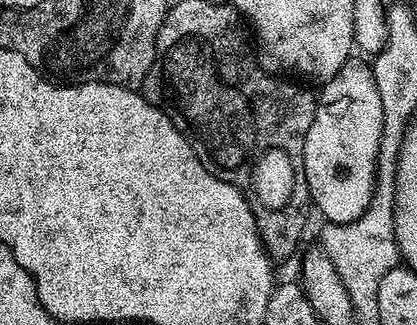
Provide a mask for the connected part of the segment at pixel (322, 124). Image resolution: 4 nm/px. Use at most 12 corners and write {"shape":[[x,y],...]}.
{"shape":[[343,64],[301,139],[324,221],[352,224],[385,140],[372,65]]}

